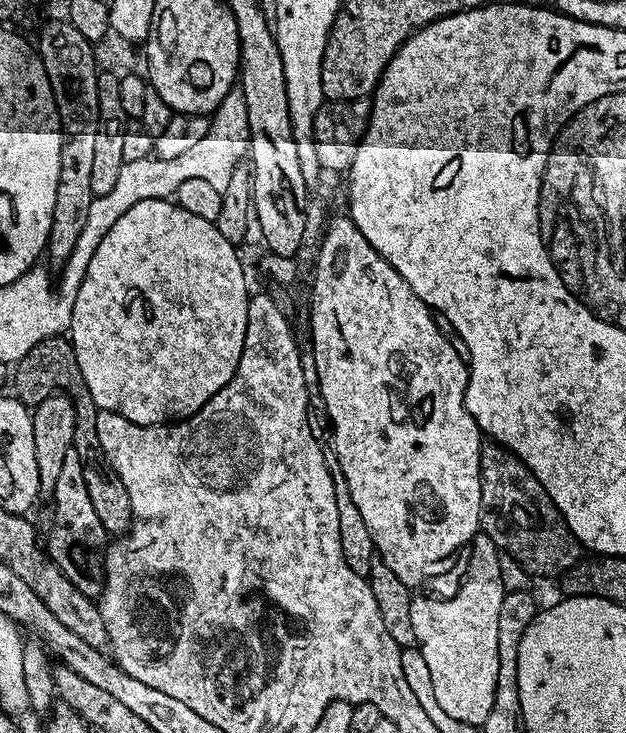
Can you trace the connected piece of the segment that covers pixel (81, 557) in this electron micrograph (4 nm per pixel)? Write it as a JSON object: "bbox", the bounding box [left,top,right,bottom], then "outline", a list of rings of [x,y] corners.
{"bbox":[46,448,110,598],"outline":[[[70,448],[66,452],[66,458],[63,459],[63,467],[59,471],[57,485],[50,491],[50,497],[52,497],[52,537],[49,540],[47,537],[46,548],[50,553],[50,558],[62,570],[62,574],[66,574],[66,578],[70,578],[72,585],[78,590],[82,590],[82,594],[96,598],[104,591],[104,547],[109,543],[110,537],[98,519],[98,513],[94,511],[94,506],[90,503],[89,483],[89,477],[84,471],[84,464],[78,458],[76,449]]]}

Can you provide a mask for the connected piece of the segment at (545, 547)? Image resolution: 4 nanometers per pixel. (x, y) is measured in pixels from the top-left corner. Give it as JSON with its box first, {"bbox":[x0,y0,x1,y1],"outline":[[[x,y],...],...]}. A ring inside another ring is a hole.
{"bbox":[480,442,582,578],"outline":[[[484,442],[480,446],[480,527],[496,543],[497,548],[511,554],[532,578],[559,577],[582,559],[580,539],[572,533],[542,482],[538,482],[536,475],[509,448],[503,448],[495,442]]]}

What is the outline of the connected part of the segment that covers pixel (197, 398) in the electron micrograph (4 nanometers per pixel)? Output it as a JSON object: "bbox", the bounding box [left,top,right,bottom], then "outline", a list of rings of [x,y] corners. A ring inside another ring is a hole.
{"bbox":[70,199,250,426],"outline":[[[171,199],[138,202],[130,206],[130,210],[126,210],[126,214],[114,222],[114,226],[110,226],[102,242],[98,242],[98,250],[94,250],[90,266],[86,266],[82,286],[78,286],[70,329],[78,370],[82,370],[82,378],[86,378],[86,390],[90,390],[90,398],[96,403],[97,409],[122,414],[122,418],[138,426],[167,424],[194,415],[202,406],[206,406],[206,402],[210,402],[210,398],[214,398],[214,394],[218,394],[218,390],[222,390],[222,386],[226,386],[226,382],[230,382],[230,378],[234,378],[242,358],[242,346],[246,342],[246,314],[250,295],[248,280],[244,277],[244,264],[236,252],[239,252],[237,245],[226,242],[226,238],[218,234],[213,221],[190,214],[190,210],[181,208]]]}

